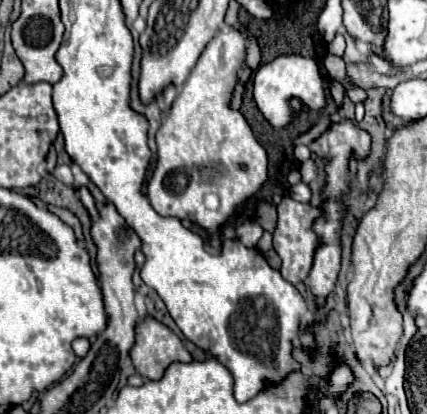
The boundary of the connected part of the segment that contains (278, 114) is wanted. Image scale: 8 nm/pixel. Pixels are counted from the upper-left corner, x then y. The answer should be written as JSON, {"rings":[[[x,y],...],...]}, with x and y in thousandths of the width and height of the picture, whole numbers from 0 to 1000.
{"rings":[[[698,130],[651,135],[637,150],[609,159],[595,179],[595,242],[618,275],[618,285],[637,304],[670,304],[684,290],[679,242],[698,237],[717,261],[749,266],[759,261],[759,203],[745,169],[745,155],[731,140],[712,140]]]}

